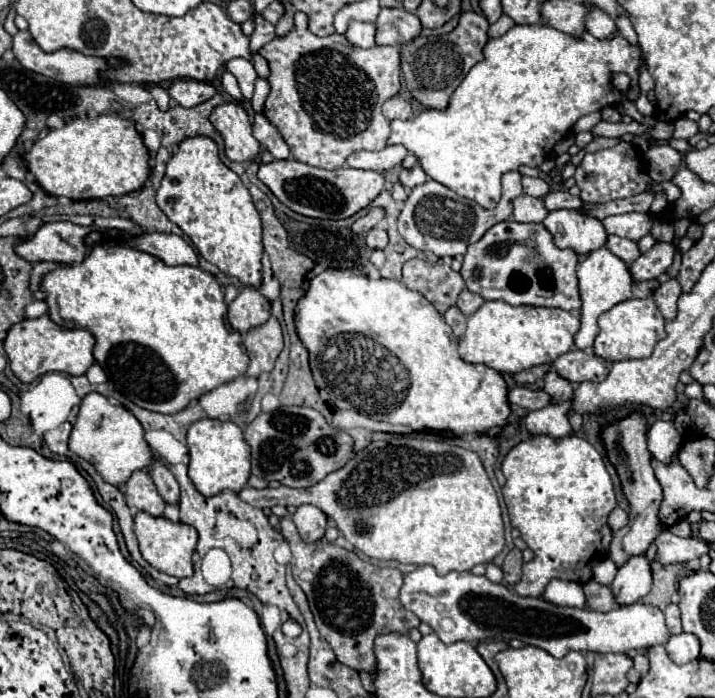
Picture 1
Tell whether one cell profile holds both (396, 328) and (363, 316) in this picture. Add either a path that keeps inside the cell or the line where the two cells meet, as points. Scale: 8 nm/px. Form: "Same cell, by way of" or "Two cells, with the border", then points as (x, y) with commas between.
Same cell, by way of (380, 325)

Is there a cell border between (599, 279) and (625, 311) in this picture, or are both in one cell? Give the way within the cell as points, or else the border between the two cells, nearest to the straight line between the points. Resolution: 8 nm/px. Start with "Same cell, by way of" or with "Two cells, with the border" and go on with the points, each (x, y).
Two cells, with the border (593, 347), (595, 338), (600, 332), (598, 325), (599, 316), (619, 304), (619, 302), (632, 298)

